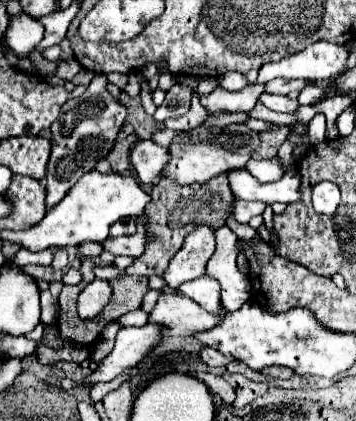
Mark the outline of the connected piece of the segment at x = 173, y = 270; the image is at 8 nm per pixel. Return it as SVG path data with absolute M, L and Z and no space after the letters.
M198 226L192 234L186 236L182 248L172 258L164 278L168 286L178 288L180 284L200 278L204 268L214 252L214 234L208 226Z

